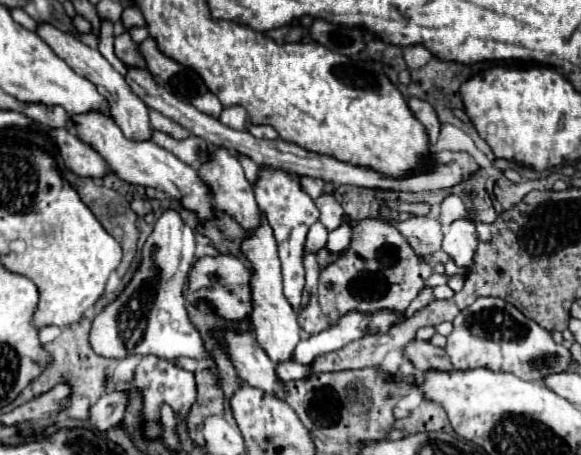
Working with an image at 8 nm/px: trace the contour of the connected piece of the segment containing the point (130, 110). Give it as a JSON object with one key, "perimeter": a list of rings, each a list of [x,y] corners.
{"perimeter":[[[40,22],[36,28],[36,34],[58,54],[62,56],[62,60],[74,68],[74,72],[78,72],[80,76],[86,76],[92,84],[98,84],[98,90],[102,92],[102,96],[106,96],[106,100],[110,100],[110,116],[116,120],[116,124],[122,128],[124,136],[128,140],[134,142],[144,142],[150,140],[154,134],[154,128],[150,124],[148,118],[148,108],[146,104],[142,104],[142,100],[138,100],[138,96],[134,96],[134,92],[130,92],[130,88],[126,88],[126,80],[122,80],[122,74],[116,72],[112,68],[112,64],[94,48],[88,48],[86,44],[82,44],[80,40],[76,40],[70,32],[62,32],[52,24]]]}

